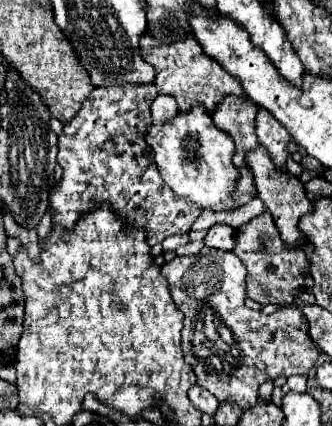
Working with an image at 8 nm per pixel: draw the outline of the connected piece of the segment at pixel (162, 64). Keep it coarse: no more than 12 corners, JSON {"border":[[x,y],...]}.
{"border":[[146,31],[140,55],[156,87],[188,111],[212,113],[244,91],[192,37],[164,43]]}

